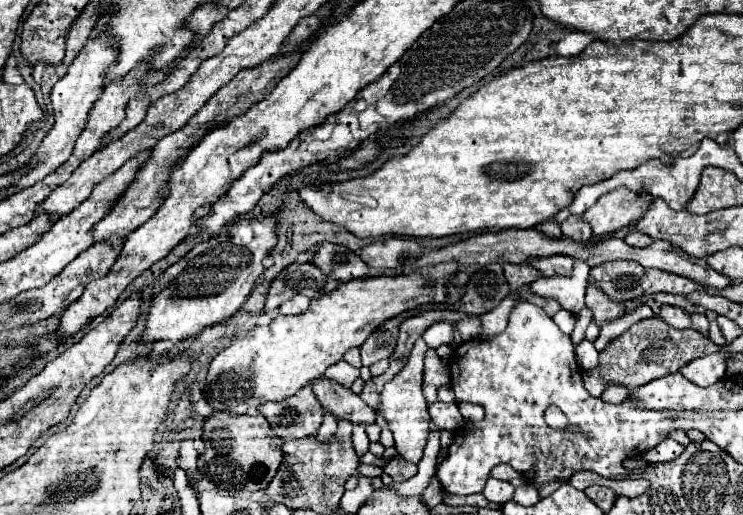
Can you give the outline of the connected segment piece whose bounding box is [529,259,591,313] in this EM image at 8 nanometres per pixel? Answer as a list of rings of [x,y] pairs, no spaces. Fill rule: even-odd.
[[[581,259],[575,261],[573,277],[543,277],[529,285],[531,293],[541,297],[553,297],[561,303],[563,309],[577,313],[585,307],[585,287],[587,287],[587,275],[589,265]]]

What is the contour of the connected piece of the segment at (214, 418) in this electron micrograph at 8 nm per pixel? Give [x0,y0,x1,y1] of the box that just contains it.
[199,411,285,493]

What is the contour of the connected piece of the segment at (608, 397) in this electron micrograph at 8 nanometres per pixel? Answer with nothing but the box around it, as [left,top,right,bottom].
[601,385,627,403]

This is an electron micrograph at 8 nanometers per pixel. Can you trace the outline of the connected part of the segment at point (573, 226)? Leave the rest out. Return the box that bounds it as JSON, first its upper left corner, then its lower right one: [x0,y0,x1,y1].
[561,215,591,241]

